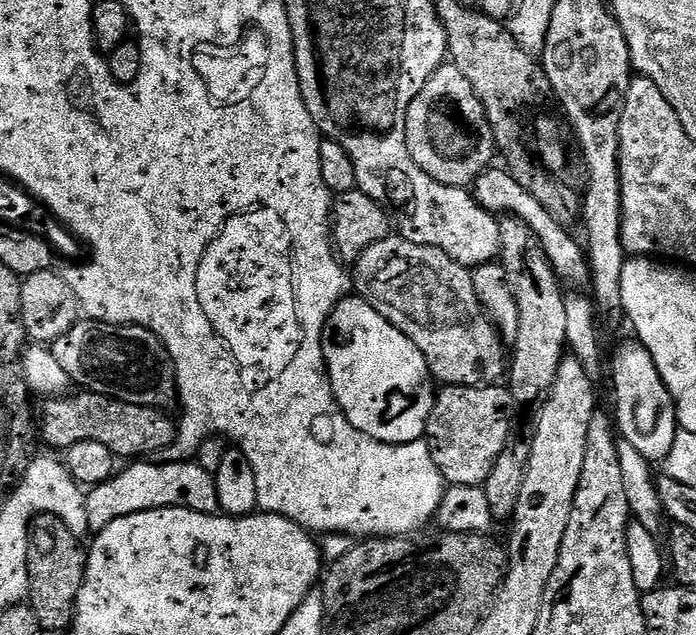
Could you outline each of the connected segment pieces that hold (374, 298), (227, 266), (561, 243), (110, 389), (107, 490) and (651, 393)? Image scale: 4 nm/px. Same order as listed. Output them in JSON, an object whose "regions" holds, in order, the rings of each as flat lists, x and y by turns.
{"regions":[[[399,234,388,236,382,242,374,242,354,265,356,271,355,295,359,296,386,322,393,324,426,358,426,366,431,372,433,381,444,386,463,386,479,388,492,386,503,381,506,376,506,345,500,339,500,333,492,324,484,307,478,302,478,294,474,294,474,282,469,269,463,268,454,258,450,258,442,250,415,244,403,240]],[[264,210,230,217,224,223,224,229,212,239,212,244,198,266,198,302,202,302,206,318,210,318,220,341,232,353,240,370,241,382,250,389,261,388,285,373,286,366,294,362,294,354,298,354,304,343,304,332,294,302,293,266,292,239,288,236,288,227,275,212]],[[493,166,487,168,484,173,477,178,476,183,470,189,476,201,482,205,487,212,493,214,503,214,504,216,515,216,526,226,530,226,532,233,538,238,550,266,555,270,561,281,576,282,578,284,589,281,590,273,588,270,587,255,585,249,571,237,572,234,556,222,547,213,547,210,540,202,528,194,518,182,511,177,508,169,504,166]],[[87,318,81,319,62,338,58,338,50,346,58,366,66,370,69,381,77,389,86,392,96,392,99,396,110,396,134,406,159,408,168,410,177,403,176,371,171,358,164,351,164,344,150,330,137,324,107,324]],[[132,462,129,468,121,467,106,482,95,485,86,496,88,532,102,531,110,522,126,518,130,514,149,512,155,508,189,508,202,514,220,512,216,477,197,462,178,464,150,464]],[[635,338,622,341,612,352,612,392,616,395,614,423,622,439,649,462,667,460,678,431,676,407,654,358,650,358,650,350]]]}

